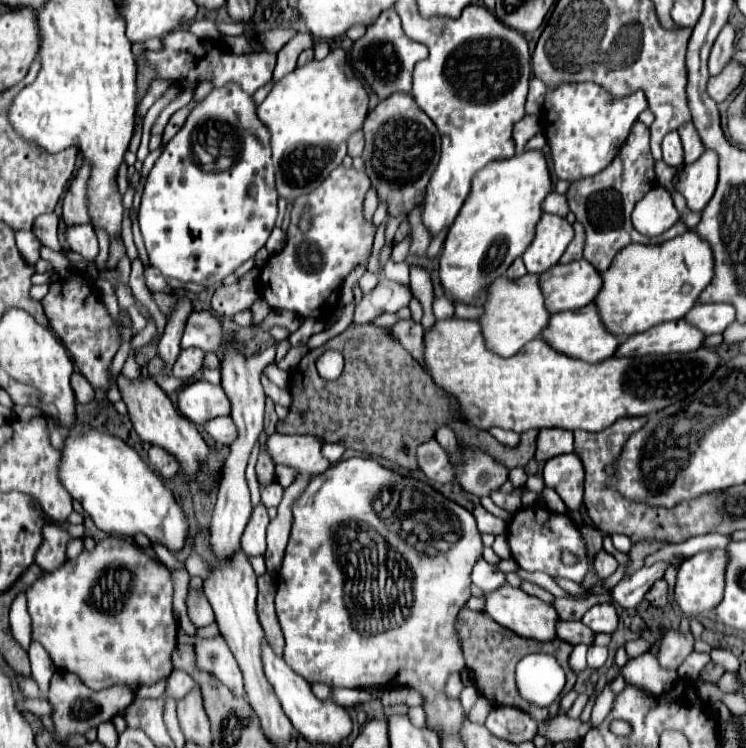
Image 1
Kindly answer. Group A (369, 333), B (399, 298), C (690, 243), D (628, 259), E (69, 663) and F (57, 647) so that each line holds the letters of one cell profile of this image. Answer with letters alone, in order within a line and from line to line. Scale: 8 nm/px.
A
B
C D
E F

